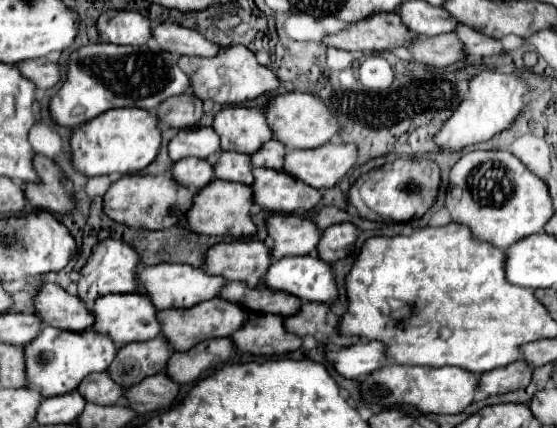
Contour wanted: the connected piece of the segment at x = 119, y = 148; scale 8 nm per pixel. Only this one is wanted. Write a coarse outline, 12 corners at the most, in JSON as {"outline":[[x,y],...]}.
{"outline":[[109,109],[77,127],[85,177],[139,173],[157,155],[155,113]]}

